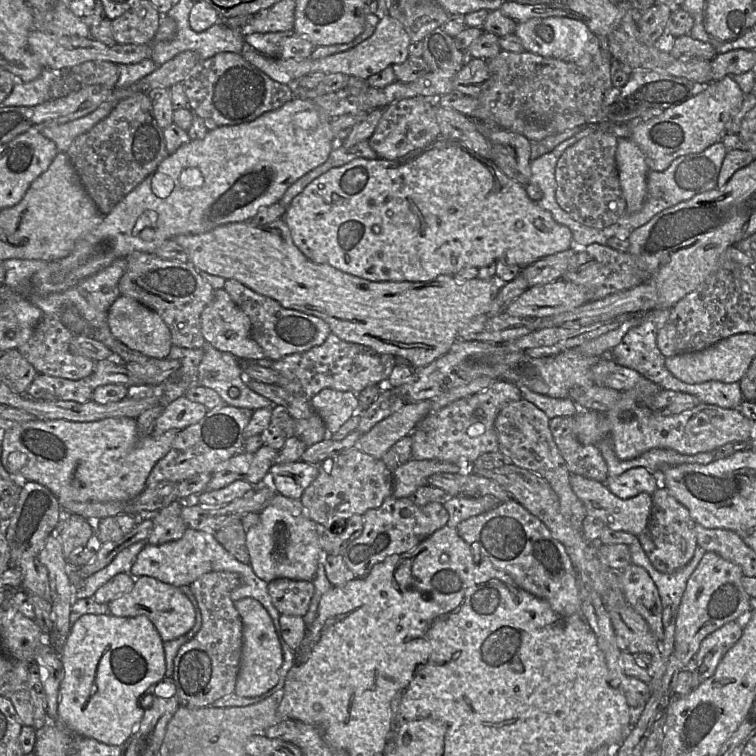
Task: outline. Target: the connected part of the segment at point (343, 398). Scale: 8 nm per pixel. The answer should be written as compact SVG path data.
M325 388L316 394L310 405L325 423L328 434L332 434L360 410L358 394Z

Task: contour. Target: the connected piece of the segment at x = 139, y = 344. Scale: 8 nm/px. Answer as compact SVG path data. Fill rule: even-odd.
M120 295L115 300L108 311L108 325L116 339L149 358L164 359L170 353L172 338L169 327L155 311L131 297Z

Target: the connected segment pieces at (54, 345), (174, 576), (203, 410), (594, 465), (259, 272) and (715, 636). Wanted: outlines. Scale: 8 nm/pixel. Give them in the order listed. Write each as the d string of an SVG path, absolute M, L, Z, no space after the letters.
M44 315L29 340L17 350L38 373L69 380L80 380L92 374L96 361L71 353L69 347L73 337L74 334L58 318Z
M187 528L182 538L180 538L179 540L167 542L160 545L152 545L150 543L147 543L138 554L129 574L132 577L150 576L157 580L160 580L161 582L180 587L189 586L200 576L211 571L229 571L236 572L241 575L242 583L231 592L231 599L233 602L236 602L243 598L254 598L266 608L273 620L277 636L281 643L284 661L279 670L278 684L267 693L253 698L245 698L238 696L234 692L221 697L220 699L213 702L209 707L244 707L259 703L273 696L277 691L281 691L284 688L286 674L288 673L294 662L295 651L288 646L282 636L279 622L281 614L272 603L271 597L268 593L268 583L260 579L255 574L250 564L244 564L238 561L215 539L213 534L192 528Z
M183 395L164 406L163 413L156 420L152 435L161 436L171 429L182 430L200 421L206 415L207 411L208 409L203 404L193 402Z
M554 417L549 421L553 439L572 474L605 483L607 464L596 445L584 445L574 433L574 417Z
M283 219L275 220L266 225L255 225L251 221L228 223L220 225L206 233L198 235L178 235L172 239L184 248L189 257L189 262L196 269L223 277L224 279L237 280L255 292L278 301L285 308L317 316L323 319L330 326L332 334L336 335L341 340L363 345L380 354L389 354L396 358L405 359L414 369L427 366L434 360L448 353L454 343L458 340L458 333L463 327L481 315L490 314L501 285L501 283L499 283L496 279L482 280L477 277L470 280L458 280L454 275L446 274L439 275L435 279L427 282L369 281L367 279L342 272L328 264L318 264L308 259L294 244L290 230Z
M731 621L705 637L690 665L692 689L697 688L712 677L725 654L742 636L742 627L737 621Z

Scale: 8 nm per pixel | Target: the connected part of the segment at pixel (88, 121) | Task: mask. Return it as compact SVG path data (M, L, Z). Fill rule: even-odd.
M104 102L88 115L64 124L44 128L41 134L55 144L58 152L66 153L76 137L86 133L105 119L117 103Z

